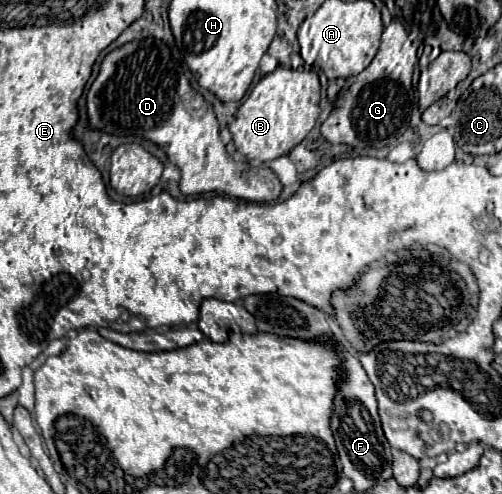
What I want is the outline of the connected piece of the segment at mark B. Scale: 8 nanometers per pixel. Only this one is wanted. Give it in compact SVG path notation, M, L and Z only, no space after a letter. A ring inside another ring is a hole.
M309 66L296 70L277 67L273 73L267 73L253 87L251 95L239 105L229 123L229 131L233 133L233 143L237 151L251 161L259 159L261 163L287 155L313 129L321 113L319 91L319 77Z

